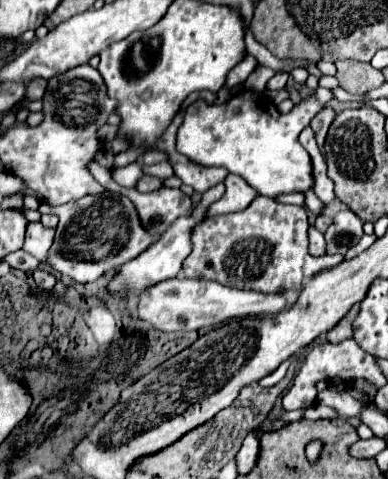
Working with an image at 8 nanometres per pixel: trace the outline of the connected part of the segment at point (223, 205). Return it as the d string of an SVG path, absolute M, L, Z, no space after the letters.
M229 174L225 178L225 194L221 200L217 200L213 206L209 206L207 214L209 216L217 216L217 214L229 214L229 212L237 212L237 210L245 210L257 196L257 192L253 192L253 188L237 178L235 174Z

